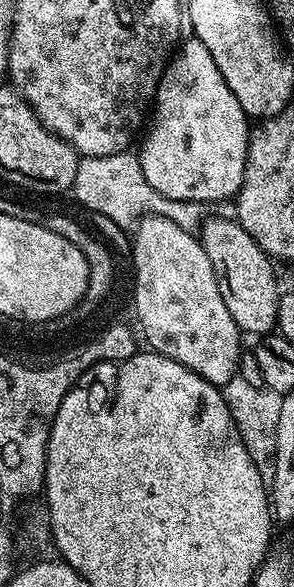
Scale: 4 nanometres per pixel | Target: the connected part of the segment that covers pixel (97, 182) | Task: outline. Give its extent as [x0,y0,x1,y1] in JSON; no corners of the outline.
[74,151,205,231]

